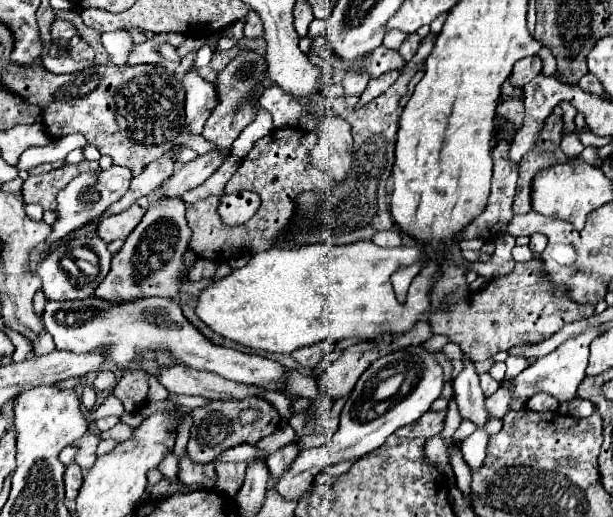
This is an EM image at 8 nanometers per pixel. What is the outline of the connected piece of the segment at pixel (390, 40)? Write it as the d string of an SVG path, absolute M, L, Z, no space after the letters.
M399 30L388 31L383 39L383 45L391 50L397 51L407 34Z

